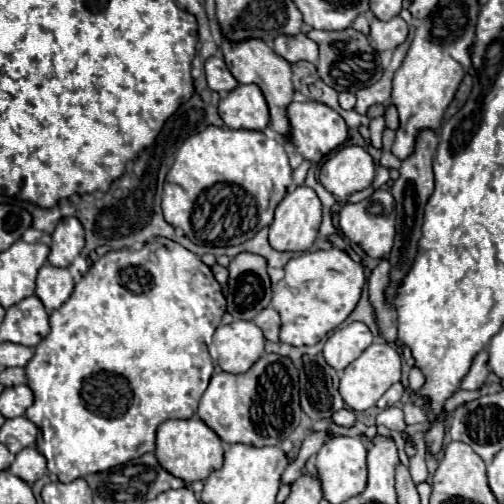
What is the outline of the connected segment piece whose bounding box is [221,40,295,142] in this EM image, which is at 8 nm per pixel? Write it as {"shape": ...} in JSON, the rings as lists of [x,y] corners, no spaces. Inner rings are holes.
{"shape":[[[247,40],[245,44],[229,44],[223,42],[221,44],[223,54],[225,54],[225,64],[229,68],[229,72],[233,74],[233,78],[239,84],[257,84],[267,100],[269,106],[269,114],[271,114],[271,128],[275,132],[279,132],[287,142],[291,136],[291,126],[289,126],[289,118],[287,118],[287,106],[293,102],[293,94],[295,94],[295,86],[293,86],[293,72],[289,62],[281,60],[281,56],[277,56],[263,40]]]}

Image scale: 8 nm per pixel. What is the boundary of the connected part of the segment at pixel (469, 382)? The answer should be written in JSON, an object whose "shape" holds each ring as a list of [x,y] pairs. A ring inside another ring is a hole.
{"shape":[[[481,350],[473,362],[471,362],[471,368],[469,372],[465,374],[465,378],[461,380],[461,388],[463,390],[479,390],[485,382],[489,374],[489,366],[487,366],[487,350]]]}

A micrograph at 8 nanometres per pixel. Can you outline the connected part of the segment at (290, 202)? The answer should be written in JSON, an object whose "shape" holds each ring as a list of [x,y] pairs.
{"shape":[[[299,186],[291,194],[287,194],[275,210],[275,220],[269,226],[269,244],[279,252],[305,252],[317,240],[317,232],[321,226],[321,200],[309,186]]]}

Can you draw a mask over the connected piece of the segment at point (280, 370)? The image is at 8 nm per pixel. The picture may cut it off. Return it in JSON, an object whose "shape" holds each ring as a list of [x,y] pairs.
{"shape":[[[263,354],[245,374],[213,374],[209,388],[201,396],[197,416],[227,444],[279,446],[299,426],[301,420],[297,368],[279,354]]]}

